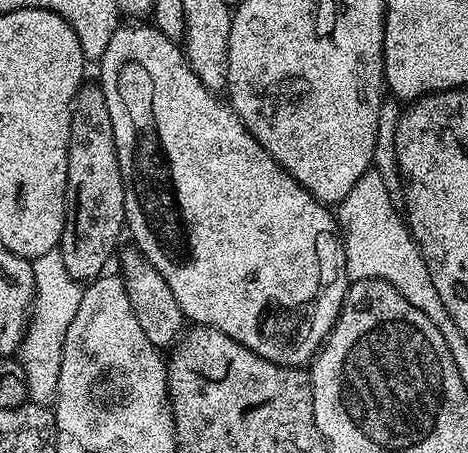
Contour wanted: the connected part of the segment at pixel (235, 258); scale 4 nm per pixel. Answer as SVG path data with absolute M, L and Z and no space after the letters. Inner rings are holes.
M151 25L124 26L117 26L114 37L110 37L110 45L106 45L106 53L98 60L98 85L106 97L106 109L110 109L110 125L114 125L114 145L124 186L124 221L127 234L132 234L131 242L137 251L148 258L150 265L154 265L154 269L162 273L162 281L170 285L170 293L174 293L174 301L178 301L189 324L218 329L226 333L226 337L238 341L246 349L271 363L283 367L307 368L332 331L350 282L344 256L344 240L340 234L337 216L333 212L331 215L328 212L331 210L325 204L319 203L310 192L302 189L302 185L298 185L298 181L294 181L294 177L290 177L290 173L286 173L286 169L282 169L282 165L278 165L278 161L274 161L274 157L270 157L270 153L266 153L262 145L258 145L256 138L219 94L198 81L177 40L166 37L157 27Z

